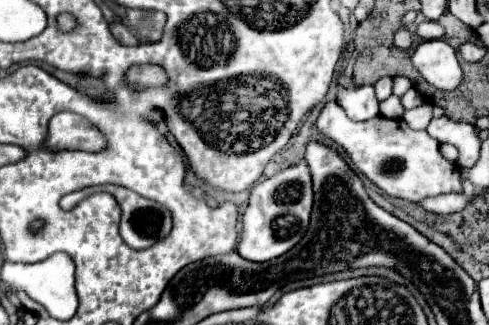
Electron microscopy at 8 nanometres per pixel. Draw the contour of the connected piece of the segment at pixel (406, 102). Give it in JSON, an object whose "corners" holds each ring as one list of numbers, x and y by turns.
{"corners":[[414,87,409,89,407,93,405,93,401,97,401,103,405,109,412,109,422,105,425,102,424,97]]}

